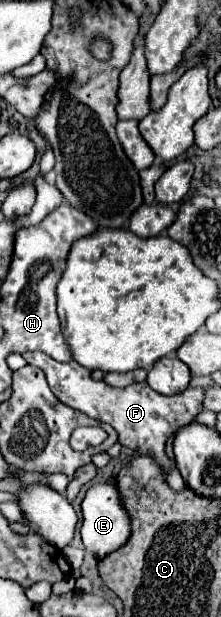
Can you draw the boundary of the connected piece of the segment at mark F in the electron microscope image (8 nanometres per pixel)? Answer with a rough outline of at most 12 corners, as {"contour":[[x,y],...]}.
{"contour":[[39,350],[63,404],[111,424],[119,442],[175,462],[165,444],[203,410],[203,388],[163,396],[147,382],[113,388],[77,362]]}

